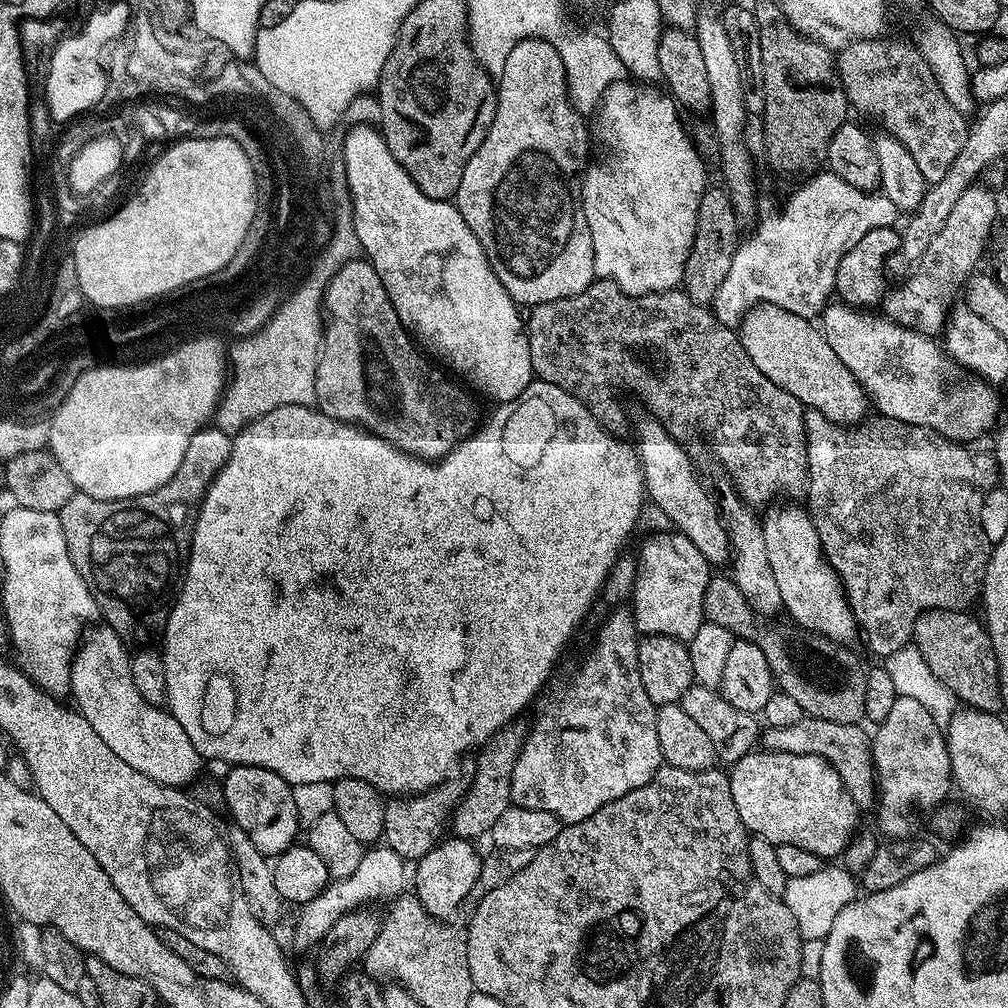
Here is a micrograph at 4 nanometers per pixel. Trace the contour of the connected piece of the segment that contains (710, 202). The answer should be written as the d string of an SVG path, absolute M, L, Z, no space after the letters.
M709 186L702 194L702 202L698 202L698 222L690 254L686 258L682 290L691 300L707 305L716 296L718 286L722 286L730 262L734 262L736 247L742 239L741 221L738 219L732 200L723 187Z

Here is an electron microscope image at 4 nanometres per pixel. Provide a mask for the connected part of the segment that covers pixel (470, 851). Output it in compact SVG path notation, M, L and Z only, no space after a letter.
M445 838L440 843L434 845L431 850L426 853L420 860L415 861L416 868L416 888L414 895L422 902L422 906L436 920L445 922L451 921L452 915L459 910L460 907L465 907L470 890L474 890L474 882L478 882L480 877L480 866L482 856L476 853L477 845L470 840L461 840L459 838Z

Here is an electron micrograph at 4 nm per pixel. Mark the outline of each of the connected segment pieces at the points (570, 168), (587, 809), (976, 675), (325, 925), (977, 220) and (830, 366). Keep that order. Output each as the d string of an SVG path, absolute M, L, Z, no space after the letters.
M538 37L518 42L514 50L506 58L506 66L502 66L502 74L496 84L496 113L490 122L490 130L486 138L482 138L482 146L474 150L470 162L466 162L466 170L462 170L462 183L458 186L454 203L462 214L466 226L474 230L494 274L498 274L498 282L506 286L506 290L516 301L517 305L535 306L554 302L558 298L570 298L574 294L582 294L597 279L594 270L594 242L590 238L590 226L586 226L586 214L582 206L582 186L584 185L584 170L590 163L590 128L585 117L577 112L572 101L568 98L568 75L562 66L562 58L558 50L552 48L550 42L539 40Z
M612 610L608 616L608 621L600 628L600 633L596 636L596 641L592 644L592 649L588 652L588 657L584 660L584 665L576 672L576 677L568 684L568 689L561 694L557 700L548 700L540 708L540 713L536 716L536 721L532 724L532 729L527 729L524 737L524 744L520 747L518 754L518 762L514 762L514 778L512 779L512 802L517 808L529 808L530 810L546 810L550 814L554 814L564 824L573 824L574 822L582 822L586 818L590 818L590 814L594 814L594 810L598 810L602 806L606 806L606 802L614 802L614 798L622 798L622 794L630 794L630 790L638 790L638 786L646 786L646 782L650 782L650 778L654 778L654 774L664 764L664 755L662 754L662 746L658 744L658 722L656 721L656 710L658 705L650 702L650 694L646 694L646 686L642 686L642 674L638 674L638 646L640 645L640 636L636 630L636 624L632 620L631 611L624 610L624 612L616 612L620 610Z
M930 610L916 619L912 628L912 640L916 649L926 658L926 666L950 686L957 701L969 708L999 713L1005 707L1000 689L1000 671L996 661L996 651L988 637L988 629L964 610Z
M385 844L369 847L353 874L344 879L331 881L322 894L311 899L301 907L298 926L294 932L294 940L298 947L306 948L312 942L319 943L336 920L351 910L361 909L370 901L380 898L394 898L403 891L406 862L397 852Z
M980 182L971 184L962 193L962 198L958 198L954 210L950 210L950 218L946 218L942 230L934 234L930 250L926 250L926 254L915 265L916 273L906 277L893 292L891 289L885 295L882 301L883 315L919 332L943 333L950 315L950 305L953 303L951 300L956 296L956 287L959 284L961 287L962 277L975 269L972 267L979 262L987 240L989 243L993 235L994 225L997 223L996 196L997 193L993 189L985 187Z
M758 304L740 321L738 335L740 345L750 354L750 362L770 382L794 394L805 409L821 412L827 420L841 426L855 426L869 415L868 393L858 378L846 370L842 358L830 350L830 342L826 342L823 331L809 317L790 314L777 304Z

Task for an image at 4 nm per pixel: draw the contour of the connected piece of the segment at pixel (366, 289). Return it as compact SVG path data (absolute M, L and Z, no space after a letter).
M367 258L361 264L348 264L340 272L328 299L329 307L333 309L333 321L324 332L320 361L316 364L315 407L330 418L374 433L420 460L440 460L458 442L456 416L464 416L468 412L465 389L455 379L447 380L435 368L437 365L414 343L390 302L390 294L386 294L382 278L378 278L378 270L374 270Z

